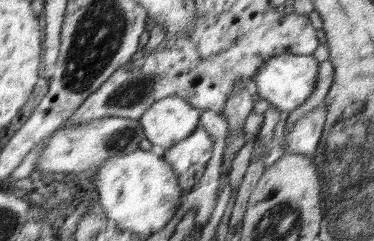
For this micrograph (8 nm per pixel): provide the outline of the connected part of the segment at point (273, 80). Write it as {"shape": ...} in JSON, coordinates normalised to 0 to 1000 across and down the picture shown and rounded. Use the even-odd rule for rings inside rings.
{"shape":[[[762,220],[754,232],[727,232],[687,299],[682,344],[695,411],[717,415],[749,465],[781,469],[807,444],[834,394],[848,349],[856,257],[834,228],[791,228]]]}

